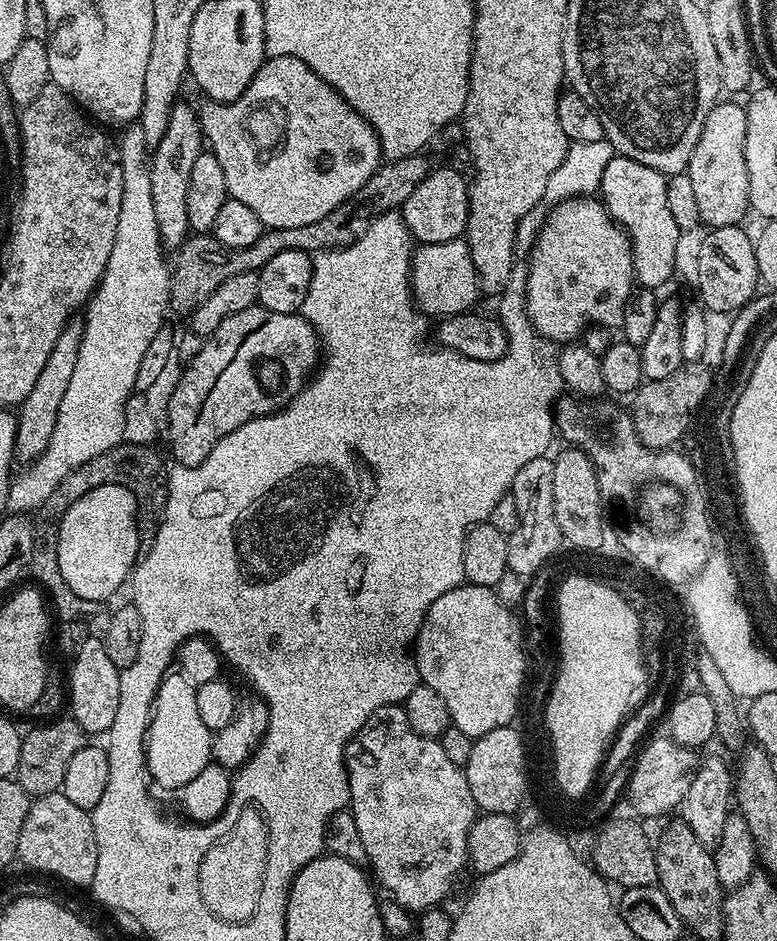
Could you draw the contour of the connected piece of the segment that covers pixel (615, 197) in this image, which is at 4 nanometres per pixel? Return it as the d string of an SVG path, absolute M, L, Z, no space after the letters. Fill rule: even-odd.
M619 154L613 155L610 166L606 166L602 173L599 199L632 242L632 275L642 288L660 290L676 268L676 255L680 252L680 224L668 201L668 184L669 181L658 170Z

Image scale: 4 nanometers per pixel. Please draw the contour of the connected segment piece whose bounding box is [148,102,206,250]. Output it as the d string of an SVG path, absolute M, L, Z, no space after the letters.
M178 102L172 107L169 125L162 134L162 142L150 156L148 173L150 190L154 197L154 214L158 217L158 234L165 249L179 249L190 236L186 214L186 193L190 191L190 166L205 151L206 137L201 121L196 121L196 112L190 105Z

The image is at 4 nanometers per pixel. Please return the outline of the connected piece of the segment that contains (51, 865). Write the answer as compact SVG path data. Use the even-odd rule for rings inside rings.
M63 791L33 799L18 838L16 855L19 863L37 868L40 871L37 873L49 872L68 884L91 885L94 870L98 870L98 842L94 838L90 813L74 806L74 802L70 802Z

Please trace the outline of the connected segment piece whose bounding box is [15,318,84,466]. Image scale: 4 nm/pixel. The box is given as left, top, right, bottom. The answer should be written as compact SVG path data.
M73 318L65 324L62 334L58 334L58 342L54 342L54 350L50 350L50 358L46 358L46 366L42 366L42 374L38 374L38 382L34 382L34 390L26 394L26 398L18 406L16 417L16 460L28 466L39 460L48 448L50 434L54 434L54 422L58 422L58 410L62 407L62 398L70 387L70 378L74 375L74 365L78 362L78 350L82 346L84 321Z

